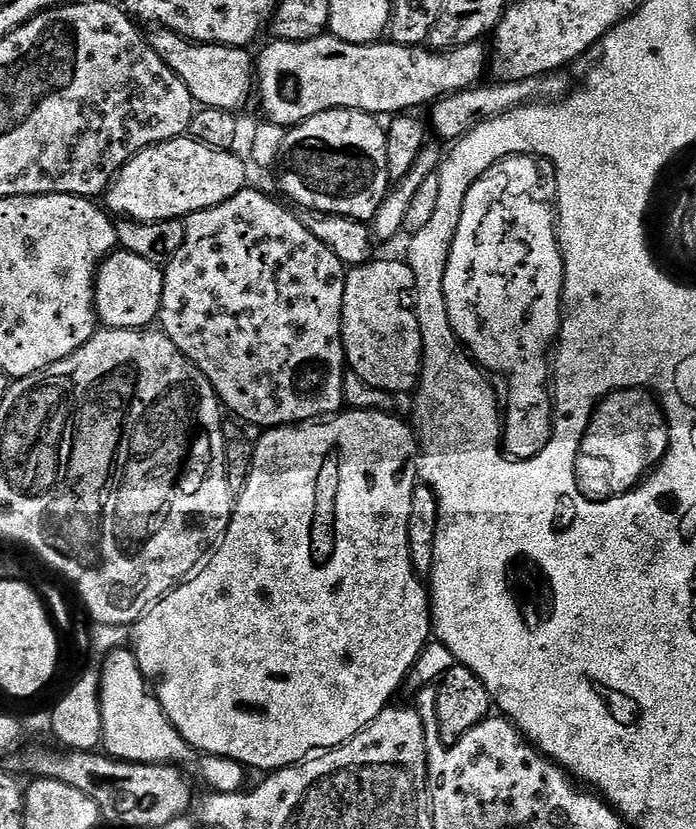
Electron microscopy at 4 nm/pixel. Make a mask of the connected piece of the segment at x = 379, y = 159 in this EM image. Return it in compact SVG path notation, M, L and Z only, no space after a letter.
M339 108L314 114L314 118L295 125L286 134L278 165L279 171L284 171L280 176L280 188L293 200L293 205L301 204L301 209L325 216L349 216L365 222L375 221L378 210L390 191L386 166L387 137L385 125L369 112Z

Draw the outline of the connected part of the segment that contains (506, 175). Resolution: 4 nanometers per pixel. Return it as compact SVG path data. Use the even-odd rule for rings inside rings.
M506 156L503 160L496 161L493 168L484 173L479 180L476 180L474 186L470 186L470 190L466 194L466 202L462 206L462 218L458 222L458 230L454 234L450 258L446 262L444 301L448 307L448 317L450 318L453 334L470 353L471 359L479 364L481 368L489 373L497 372L498 375L505 376L508 379L506 415L502 420L502 448L509 457L517 460L534 458L548 445L548 440L552 437L554 396L550 391L550 353L553 351L560 334L560 309L564 295L564 257L560 254L558 224L554 219L553 209L550 207L555 205L555 202L556 169L553 168L550 161L534 156Z

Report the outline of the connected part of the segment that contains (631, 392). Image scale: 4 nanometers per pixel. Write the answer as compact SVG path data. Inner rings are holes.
M623 388L601 400L592 413L580 452L574 454L575 481L581 490L595 490L614 472L616 490L620 488L618 484L624 484L628 492L633 492L642 477L656 468L667 450L668 420L660 400L643 388Z

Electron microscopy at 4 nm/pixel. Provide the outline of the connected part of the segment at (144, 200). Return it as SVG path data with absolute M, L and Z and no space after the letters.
M191 138L150 146L130 157L112 181L106 193L107 211L112 214L121 212L121 217L153 224L159 220L186 218L191 212L218 206L249 187L249 165L244 165L236 154L232 150L214 150Z

